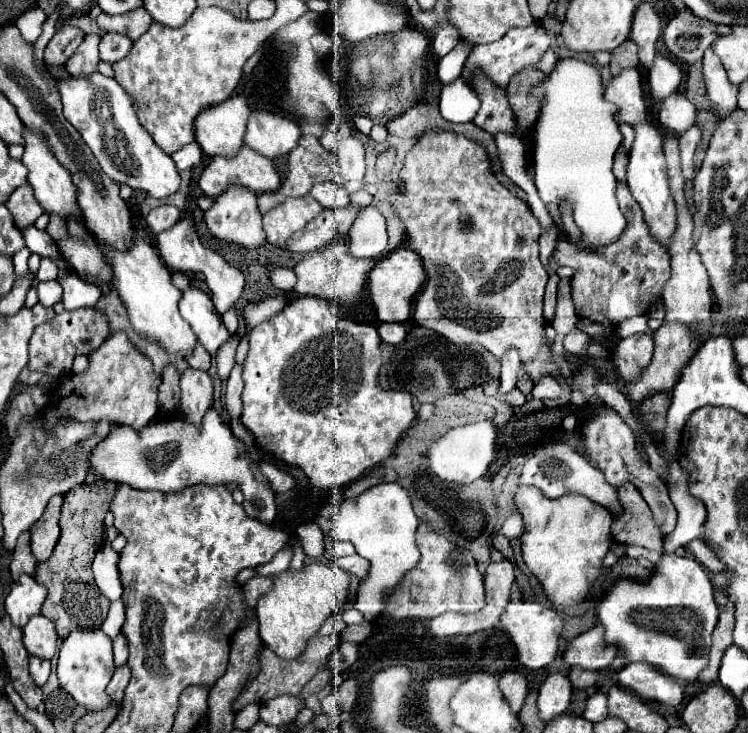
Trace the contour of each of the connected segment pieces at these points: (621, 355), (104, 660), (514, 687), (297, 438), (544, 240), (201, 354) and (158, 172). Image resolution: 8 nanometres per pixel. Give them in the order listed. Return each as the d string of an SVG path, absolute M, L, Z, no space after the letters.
M636 333L618 341L618 345L614 347L612 361L624 381L636 381L636 377L640 377L640 373L650 365L652 351L654 351L652 337Z
M102 629L74 631L68 637L64 637L58 655L58 681L76 699L76 703L84 705L88 711L104 709L104 705L110 705L112 701L104 689L112 675L114 675L112 641Z
M506 671L500 675L500 689L504 693L504 699L510 703L512 711L518 713L526 695L528 695L528 687L526 687L526 679L522 673L518 671Z
M300 297L296 301L292 301L290 305L284 307L284 311L280 311L278 315L274 315L272 319L260 323L258 327L254 327L252 335L250 335L250 351L248 357L244 361L244 393L242 393L242 415L240 415L240 423L252 433L254 441L258 447L262 447L264 451L276 455L278 459L286 461L288 465L296 465L304 471L304 475L310 479L312 487L328 491L334 487L344 487L352 481L356 481L366 469L386 461L394 449L396 443L402 439L402 435L406 433L406 429L414 423L416 413L412 407L412 395L406 391L382 391L378 385L378 373L382 367L382 357L380 357L380 335L376 331L376 327L366 325L366 323L354 323L350 319L340 317L338 307L328 301L328 299L320 299L320 297Z
M554 223L552 227L542 233L539 239L540 245L540 260L546 269L549 269L550 257L553 252L556 239L559 237L560 230L558 226Z
M196 343L196 347L192 349L194 353L186 359L188 361L188 365L190 367L194 367L194 369L202 369L202 371L208 371L210 369L210 355L206 353L206 349L202 347L202 343Z
M100 73L78 75L58 81L64 117L78 129L84 143L92 149L102 171L118 185L144 191L154 199L166 199L180 187L180 175L170 155L166 155L136 117L134 97L116 79Z

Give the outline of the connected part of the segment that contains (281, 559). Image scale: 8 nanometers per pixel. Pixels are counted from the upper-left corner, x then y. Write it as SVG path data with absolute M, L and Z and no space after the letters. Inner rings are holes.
M290 545L290 547L286 547L286 549L282 549L282 551L280 551L280 553L270 561L270 563L266 563L266 565L260 565L260 567L258 567L258 575L276 575L276 573L286 571L286 569L288 569L288 565L290 565L292 553L294 553L292 545Z

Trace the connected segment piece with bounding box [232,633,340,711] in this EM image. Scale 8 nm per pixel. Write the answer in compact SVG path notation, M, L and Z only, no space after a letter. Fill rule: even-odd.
M330 633L330 635L316 635L310 643L308 643L308 649L304 651L304 655L300 655L298 659L294 661L286 661L286 659L280 659L274 651L268 651L268 647L262 647L260 651L260 665L262 665L262 671L258 675L258 679L250 681L244 691L236 697L236 701L232 703L232 709L234 711L240 711L244 709L248 703L258 703L262 705L264 701L270 701L278 695L300 695L300 691L308 685L308 681L320 671L320 667L326 663L328 655L338 647L340 643L340 635L338 633Z

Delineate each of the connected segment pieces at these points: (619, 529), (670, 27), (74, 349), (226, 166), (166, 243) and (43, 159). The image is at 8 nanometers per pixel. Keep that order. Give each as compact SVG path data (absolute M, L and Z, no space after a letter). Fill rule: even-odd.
M628 483L618 489L618 499L624 513L612 521L612 537L624 545L642 545L652 551L662 551L664 537L640 491Z
M684 9L666 25L664 43L674 57L692 65L702 59L706 47L710 47L716 37L728 35L730 31L732 27L712 25L710 21L698 19Z
M82 307L82 309L74 309L74 311L62 311L52 321L40 325L34 331L34 335L30 339L28 367L34 371L44 371L50 377L60 377L60 375L64 375L64 371L68 373L72 369L72 357L76 353L88 355L92 349L96 349L96 345L100 345L108 337L110 327L106 321L108 321L108 317L98 307Z
M244 145L240 149L240 153L236 157L212 157L212 161L208 163L208 167L202 171L202 177L200 177L200 189L204 191L204 195L208 197L218 197L220 193L224 193L230 185L242 185L242 187L248 187L252 189L254 193L270 193L270 191L276 191L280 187L280 177L274 169L274 163L256 153L254 149L250 149L248 145Z
M184 219L180 223L176 223L172 229L160 233L156 237L156 247L160 251L160 257L164 259L166 267L172 269L172 271L184 271L184 273L202 273L204 279L208 281L208 287L214 295L214 307L216 311L222 315L226 313L236 301L238 297L242 295L242 289L244 289L244 275L226 263L226 259L222 255L218 255L216 251L210 251L206 249L196 231L194 231L194 225L192 225L192 219Z
M24 127L24 147L26 147L26 151L22 155L22 163L28 167L28 181L34 187L36 199L48 215L56 213L56 215L66 219L68 213L76 213L76 217L80 217L80 221L82 221L82 213L76 205L76 189L72 185L72 179L68 177L68 171L58 163L56 155L52 153L52 147L44 139L46 139L44 135L36 133L30 127Z

